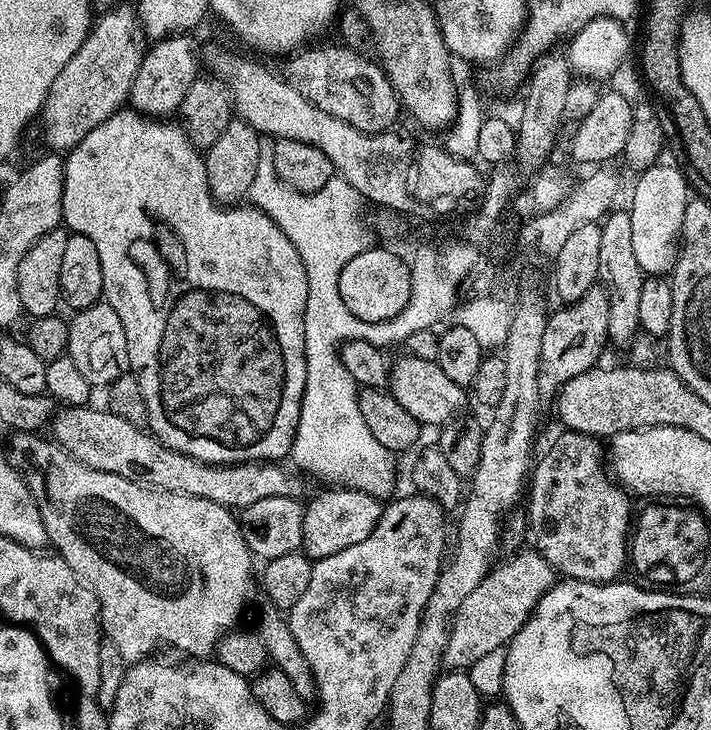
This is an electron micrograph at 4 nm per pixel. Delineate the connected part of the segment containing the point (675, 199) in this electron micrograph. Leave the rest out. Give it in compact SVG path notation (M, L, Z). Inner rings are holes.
M657 162L653 168L648 168L635 177L636 185L632 188L632 205L627 209L630 214L630 231L634 242L634 255L638 258L638 266L648 276L664 276L676 267L676 257L682 230L682 218L686 214L686 206L690 199L688 180L672 164Z

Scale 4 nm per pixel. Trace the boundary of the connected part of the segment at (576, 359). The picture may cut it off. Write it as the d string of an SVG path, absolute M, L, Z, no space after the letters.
M602 286L586 290L582 298L578 298L573 304L557 307L556 313L551 313L546 322L546 334L542 334L542 352L540 354L540 391L544 394L555 394L561 386L570 378L578 378L578 374L589 372L591 368L601 363L600 355L604 347L609 347L608 326L610 322L610 302L608 292Z

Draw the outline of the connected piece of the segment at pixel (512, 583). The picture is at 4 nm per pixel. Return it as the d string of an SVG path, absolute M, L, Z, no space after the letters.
M535 550L516 552L505 564L498 564L484 575L478 586L474 586L472 593L466 594L462 606L458 606L450 630L450 642L446 642L445 669L466 670L474 666L478 658L511 644L518 630L536 611L545 592L549 592L558 580L556 569Z

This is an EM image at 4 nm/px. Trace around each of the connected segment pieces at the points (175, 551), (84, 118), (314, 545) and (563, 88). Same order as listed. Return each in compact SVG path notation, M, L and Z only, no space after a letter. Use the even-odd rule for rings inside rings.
M22 432L11 438L13 446L32 463L30 483L36 505L42 514L42 522L46 522L48 543L67 562L70 570L74 570L77 578L83 580L96 595L96 600L100 604L100 627L106 639L114 642L114 646L118 646L118 654L122 654L122 658L129 665L137 664L139 660L149 659L155 653L152 651L162 647L163 644L168 648L177 648L178 651L185 652L188 655L185 657L188 658L211 657L216 651L216 643L239 625L236 623L239 622L240 615L243 614L244 607L252 596L252 584L254 588L254 572L252 576L254 557L252 551L246 546L246 538L242 534L239 519L234 515L233 509L224 508L218 502L210 502L206 498L190 498L173 492L159 492L157 488L135 484L132 480L122 478L118 474L106 474L102 470L94 470L78 462L59 444L48 438L43 440L42 437L43 435L40 434Z
M117 6L107 9L103 15L93 23L78 54L54 78L54 86L50 86L39 113L38 120L44 123L44 140L53 153L71 152L94 126L102 126L110 114L129 103L130 86L134 86L134 74L138 74L146 51L146 40L138 27L138 12L135 7Z
M332 486L329 492L320 492L312 501L307 501L302 524L302 551L309 560L315 562L338 554L338 550L350 550L358 542L374 534L378 518L384 513L385 505L379 499L356 488Z
M553 50L544 53L533 63L530 75L526 80L524 92L524 109L520 112L520 121L515 121L516 155L515 163L524 168L540 170L545 167L548 154L556 142L556 134L564 122L563 110L565 97L574 81L572 67L568 64L567 55L563 51Z

